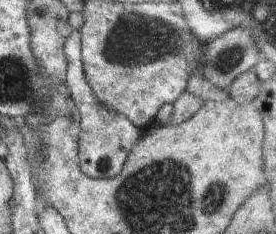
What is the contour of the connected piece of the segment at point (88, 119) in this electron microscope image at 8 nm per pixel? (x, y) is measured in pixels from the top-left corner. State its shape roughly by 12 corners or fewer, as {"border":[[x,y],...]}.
{"border":[[80,31],[63,49],[80,112],[81,171],[117,177],[142,132],[99,104],[85,79]]}

